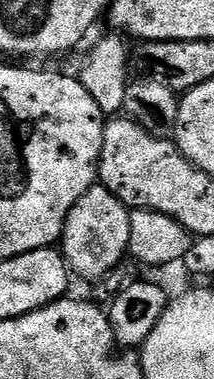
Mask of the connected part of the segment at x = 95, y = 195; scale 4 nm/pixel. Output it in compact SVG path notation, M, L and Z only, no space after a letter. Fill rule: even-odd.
M95 185L71 209L59 240L59 250L74 276L97 279L105 275L117 262L126 258L131 241L130 208L121 203L106 187Z

